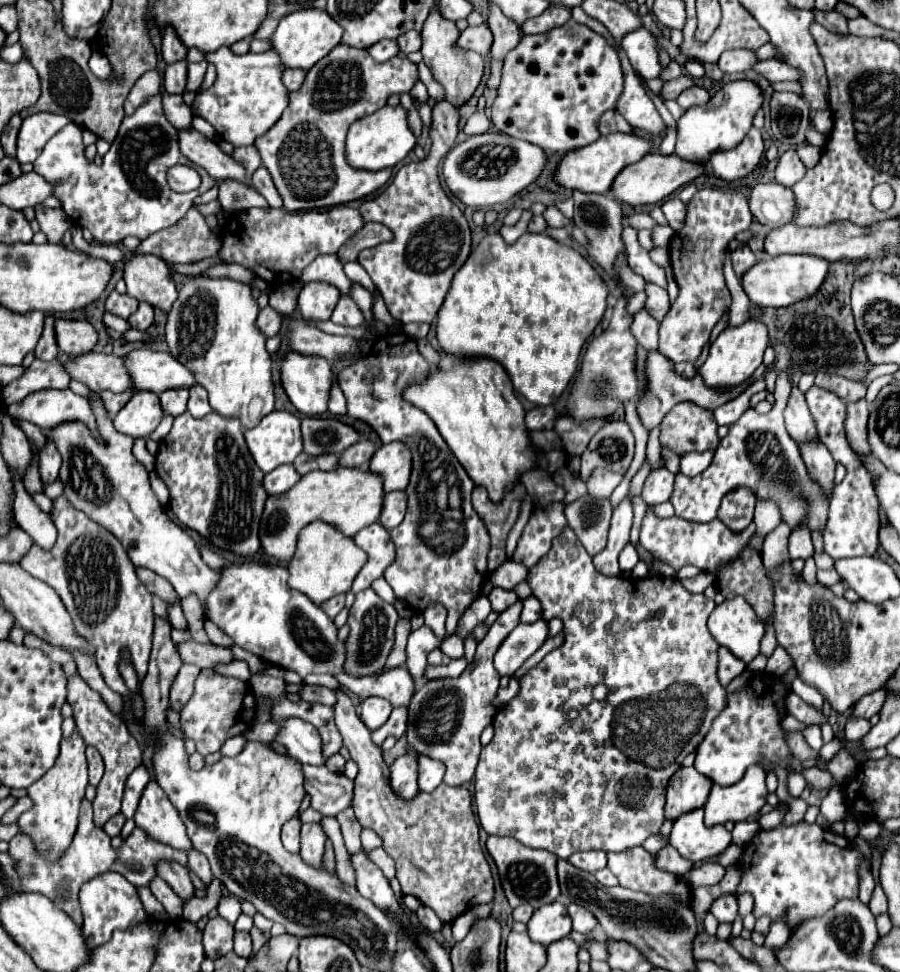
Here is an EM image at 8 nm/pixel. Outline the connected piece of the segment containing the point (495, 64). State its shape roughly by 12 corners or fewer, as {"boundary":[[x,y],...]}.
{"boundary":[[490,59],[486,89],[500,85],[500,59]]}

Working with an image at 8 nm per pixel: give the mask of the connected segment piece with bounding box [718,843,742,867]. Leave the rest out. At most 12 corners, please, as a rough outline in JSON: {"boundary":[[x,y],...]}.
{"boundary":[[734,843],[720,857],[718,863],[732,865],[738,861],[742,849]]}

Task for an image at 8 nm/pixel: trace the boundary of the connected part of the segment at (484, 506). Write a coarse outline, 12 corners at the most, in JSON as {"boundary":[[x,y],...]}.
{"boundary":[[524,485],[494,505],[476,487],[472,505],[490,533],[488,573],[506,561],[506,539],[526,497]]}

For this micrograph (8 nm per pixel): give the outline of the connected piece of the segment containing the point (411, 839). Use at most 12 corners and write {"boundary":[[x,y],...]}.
{"boundary":[[338,689],[354,801],[404,895],[442,923],[494,897],[472,795],[412,801]]}

